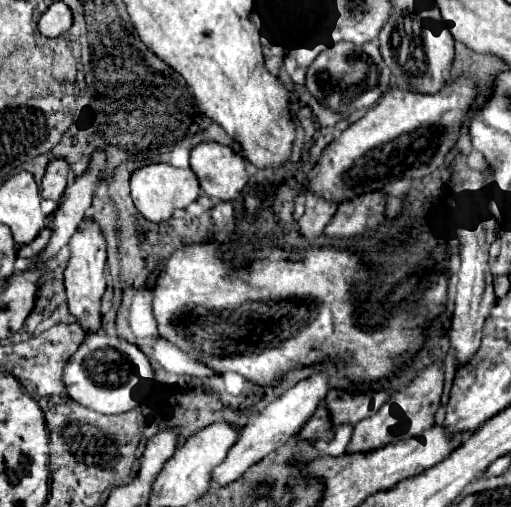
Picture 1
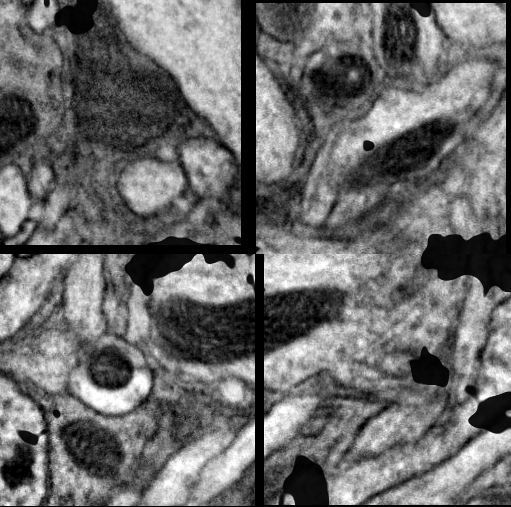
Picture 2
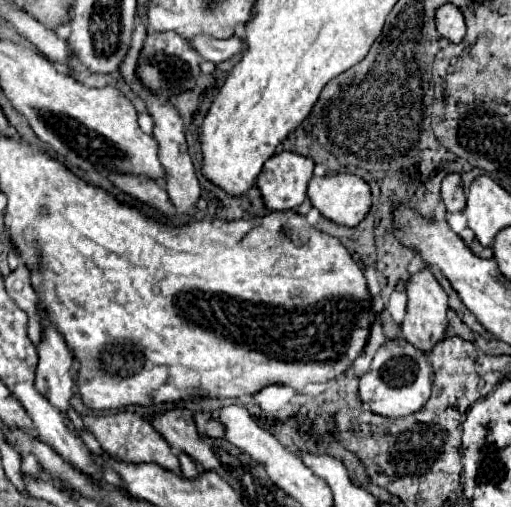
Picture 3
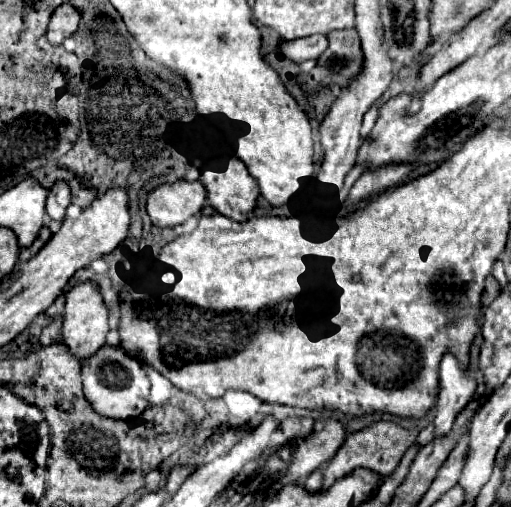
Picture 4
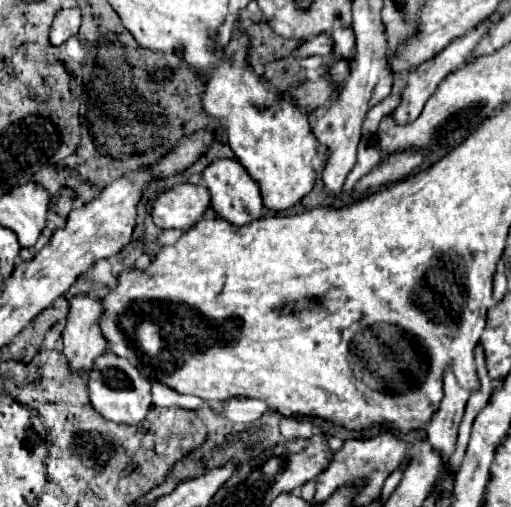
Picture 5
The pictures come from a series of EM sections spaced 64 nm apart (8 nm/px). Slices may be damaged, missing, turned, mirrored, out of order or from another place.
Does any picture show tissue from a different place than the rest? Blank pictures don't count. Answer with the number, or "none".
none

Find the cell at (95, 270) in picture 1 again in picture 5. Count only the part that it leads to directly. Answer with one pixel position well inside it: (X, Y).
(83, 338)

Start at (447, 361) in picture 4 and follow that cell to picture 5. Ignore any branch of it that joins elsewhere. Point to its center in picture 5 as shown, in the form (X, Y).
(443, 429)

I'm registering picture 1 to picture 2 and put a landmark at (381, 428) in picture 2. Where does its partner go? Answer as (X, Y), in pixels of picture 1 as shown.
(373, 431)

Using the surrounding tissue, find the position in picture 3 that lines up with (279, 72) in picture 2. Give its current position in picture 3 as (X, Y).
(225, 70)

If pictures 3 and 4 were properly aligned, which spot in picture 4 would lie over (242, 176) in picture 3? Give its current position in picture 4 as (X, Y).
(268, 176)

